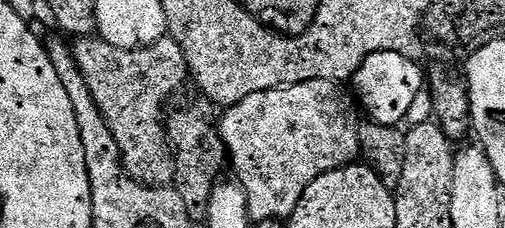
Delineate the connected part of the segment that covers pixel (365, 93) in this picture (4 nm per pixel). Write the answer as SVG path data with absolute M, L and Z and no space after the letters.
M378 51L362 62L352 79L352 86L361 109L380 125L401 125L408 117L410 105L425 89L426 72L417 61L394 51Z

